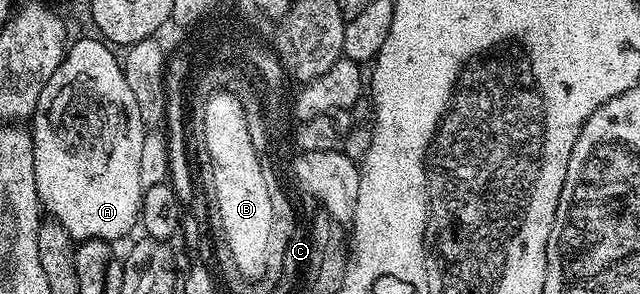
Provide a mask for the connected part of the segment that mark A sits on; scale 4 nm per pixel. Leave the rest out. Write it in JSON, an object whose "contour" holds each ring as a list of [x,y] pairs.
{"contour":[[[92,37],[76,41],[73,45],[71,42],[64,54],[64,61],[54,75],[50,75],[36,104],[36,112],[30,118],[34,179],[41,206],[47,212],[48,209],[52,212],[49,214],[60,222],[60,226],[73,239],[81,242],[99,237],[102,241],[112,243],[115,237],[126,236],[132,224],[137,224],[140,215],[142,188],[139,167],[146,126],[139,114],[137,100],[124,78],[121,58],[116,58],[103,40]]]}

